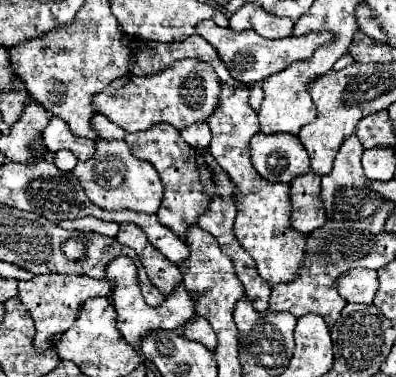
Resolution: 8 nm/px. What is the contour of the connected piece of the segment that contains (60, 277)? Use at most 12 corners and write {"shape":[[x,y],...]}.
{"shape":[[33,276],[19,298],[33,316],[37,350],[73,326],[91,296],[111,286],[89,276]]}

